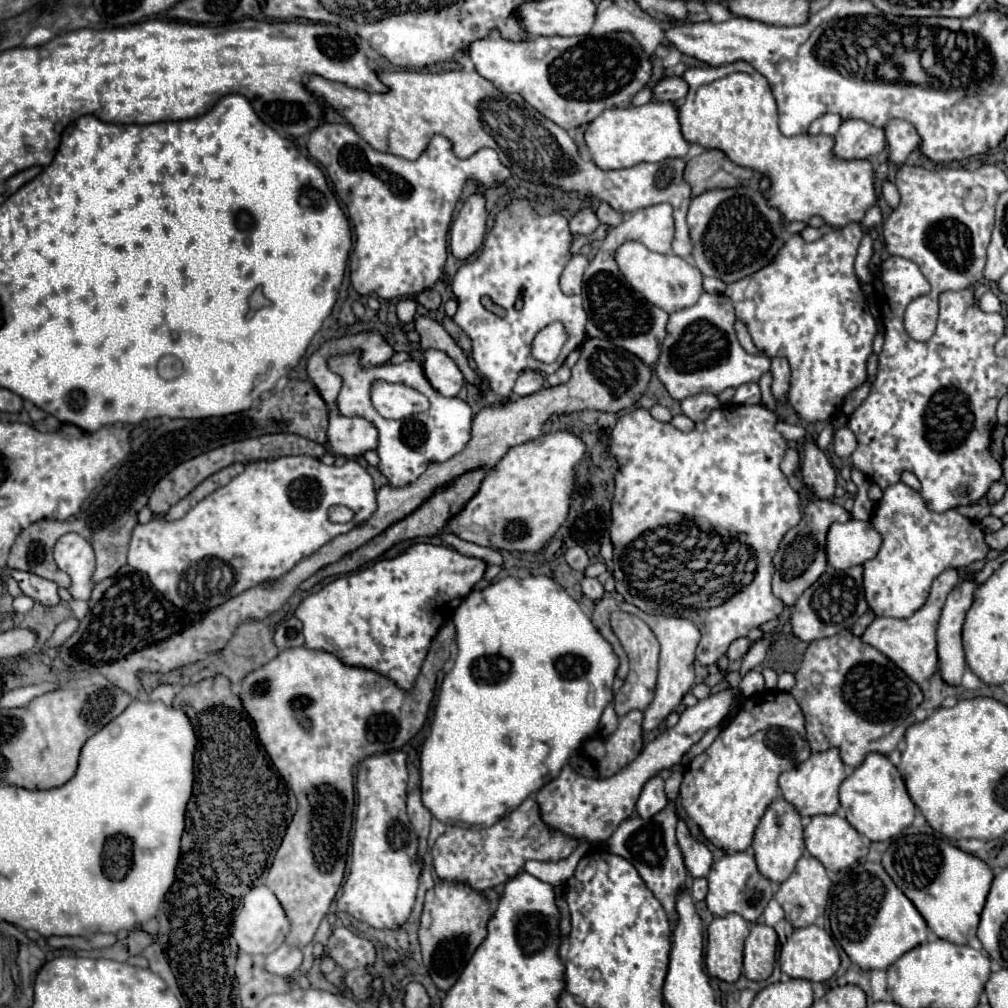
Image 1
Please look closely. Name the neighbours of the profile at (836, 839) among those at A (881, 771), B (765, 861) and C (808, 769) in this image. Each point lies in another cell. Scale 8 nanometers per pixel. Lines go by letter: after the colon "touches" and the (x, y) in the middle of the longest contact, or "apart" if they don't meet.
A: touches (853, 826)
B: touches (803, 837)
C: touches (821, 814)

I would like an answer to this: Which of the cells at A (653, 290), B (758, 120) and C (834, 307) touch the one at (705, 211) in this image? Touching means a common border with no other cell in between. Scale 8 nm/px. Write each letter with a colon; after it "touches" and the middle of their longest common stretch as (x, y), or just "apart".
A: touches (696, 268)
B: touches (772, 207)
C: touches (759, 268)

